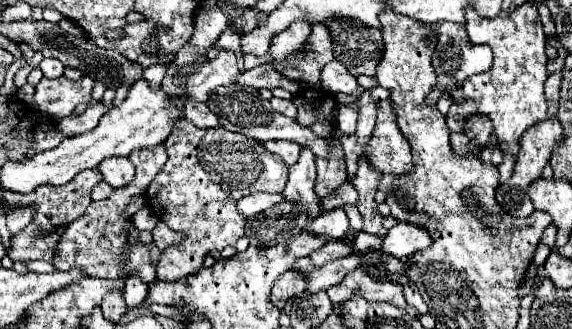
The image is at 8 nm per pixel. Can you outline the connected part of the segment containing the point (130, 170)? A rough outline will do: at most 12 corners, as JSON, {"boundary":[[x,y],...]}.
{"boundary":[[109,157],[97,171],[111,187],[135,177],[129,157]]}

